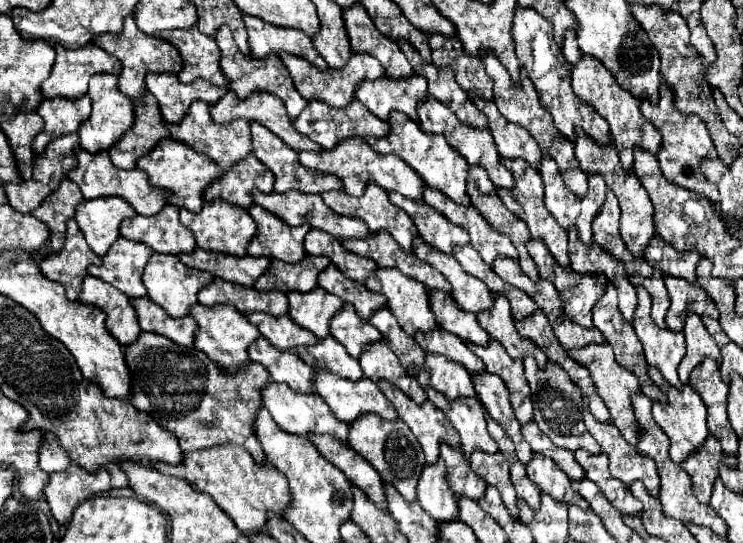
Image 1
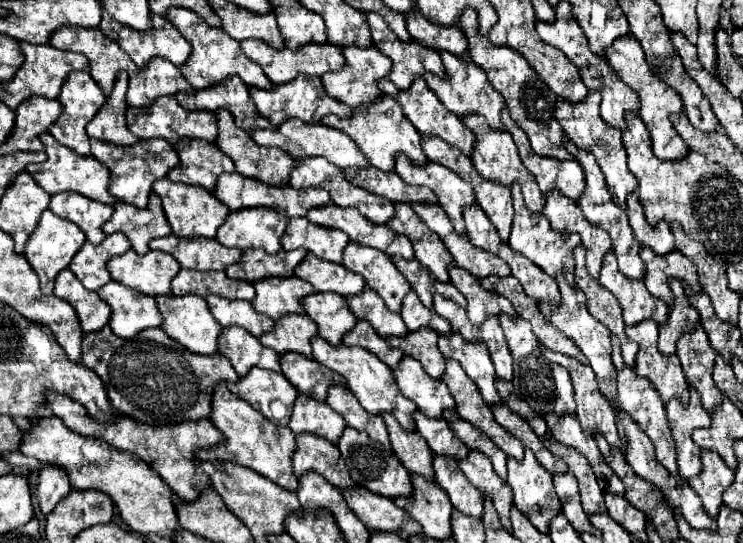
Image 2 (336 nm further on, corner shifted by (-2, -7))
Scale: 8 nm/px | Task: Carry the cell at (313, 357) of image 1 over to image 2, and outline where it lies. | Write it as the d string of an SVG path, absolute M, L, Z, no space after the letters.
M294 314L294 316L282 316L282 320L274 322L274 332L266 332L266 336L258 336L258 340L276 350L282 352L300 352L308 358L312 358L312 346L310 340L318 336L316 324L306 314Z

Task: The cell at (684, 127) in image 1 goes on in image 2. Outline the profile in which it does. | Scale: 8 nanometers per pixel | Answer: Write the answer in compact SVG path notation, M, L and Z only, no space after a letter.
M632 36L618 38L610 46L610 52L606 52L604 58L614 68L614 72L640 96L640 118L644 120L646 128L650 130L652 144L654 144L654 154L660 160L684 158L688 154L688 146L684 144L684 140L678 136L672 122L668 120L670 114L682 112L682 100L680 100L680 96L678 96L678 92L674 88L670 88L662 80L658 80L658 76L654 76L654 72L650 70L650 66L644 60L644 52L642 52L642 46L638 44L638 40L634 40Z

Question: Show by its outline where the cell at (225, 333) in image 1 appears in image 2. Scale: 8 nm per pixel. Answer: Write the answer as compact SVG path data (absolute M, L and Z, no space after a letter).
M156 296L156 304L162 312L162 330L176 340L178 344L182 344L184 348L188 348L194 354L216 354L218 352L218 334L222 330L222 326L214 320L214 316L210 314L206 300L200 296Z

